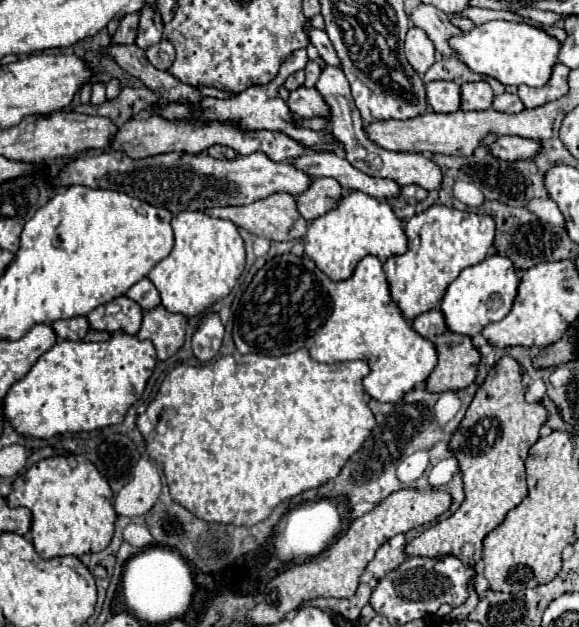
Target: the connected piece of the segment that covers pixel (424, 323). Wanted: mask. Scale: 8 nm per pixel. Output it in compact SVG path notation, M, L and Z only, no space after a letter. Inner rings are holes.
M427 311L427 313L419 315L419 317L415 317L411 321L411 329L415 329L425 339L429 339L437 349L437 365L435 365L433 373L429 375L429 379L427 379L427 385L425 385L427 391L431 391L431 393L459 391L459 389L469 387L475 381L477 365L479 365L479 351L471 345L471 337L451 333L445 327L445 319L443 319L441 311Z

